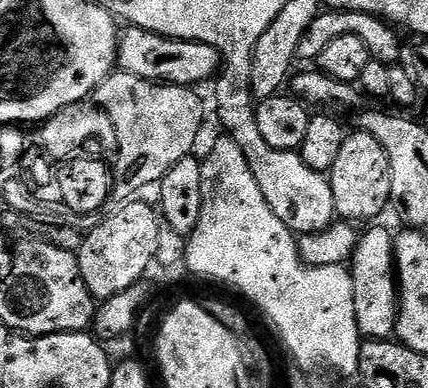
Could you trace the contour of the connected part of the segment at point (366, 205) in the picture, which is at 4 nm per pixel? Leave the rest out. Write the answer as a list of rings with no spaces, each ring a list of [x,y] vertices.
[[[360,131],[350,132],[335,158],[335,167],[329,169],[327,176],[335,199],[335,214],[340,220],[373,223],[385,208],[390,208],[393,200],[391,159],[387,159],[387,151],[383,151],[383,143],[379,143],[375,135]]]

